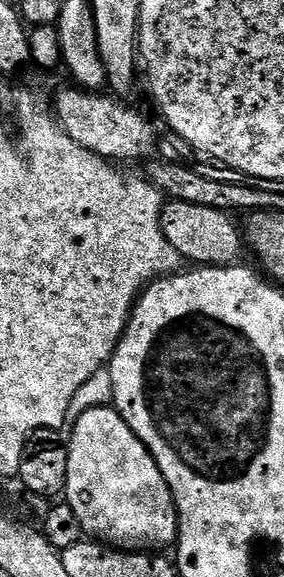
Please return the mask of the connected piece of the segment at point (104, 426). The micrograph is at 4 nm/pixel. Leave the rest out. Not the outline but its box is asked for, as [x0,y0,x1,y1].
[63,405,177,553]

